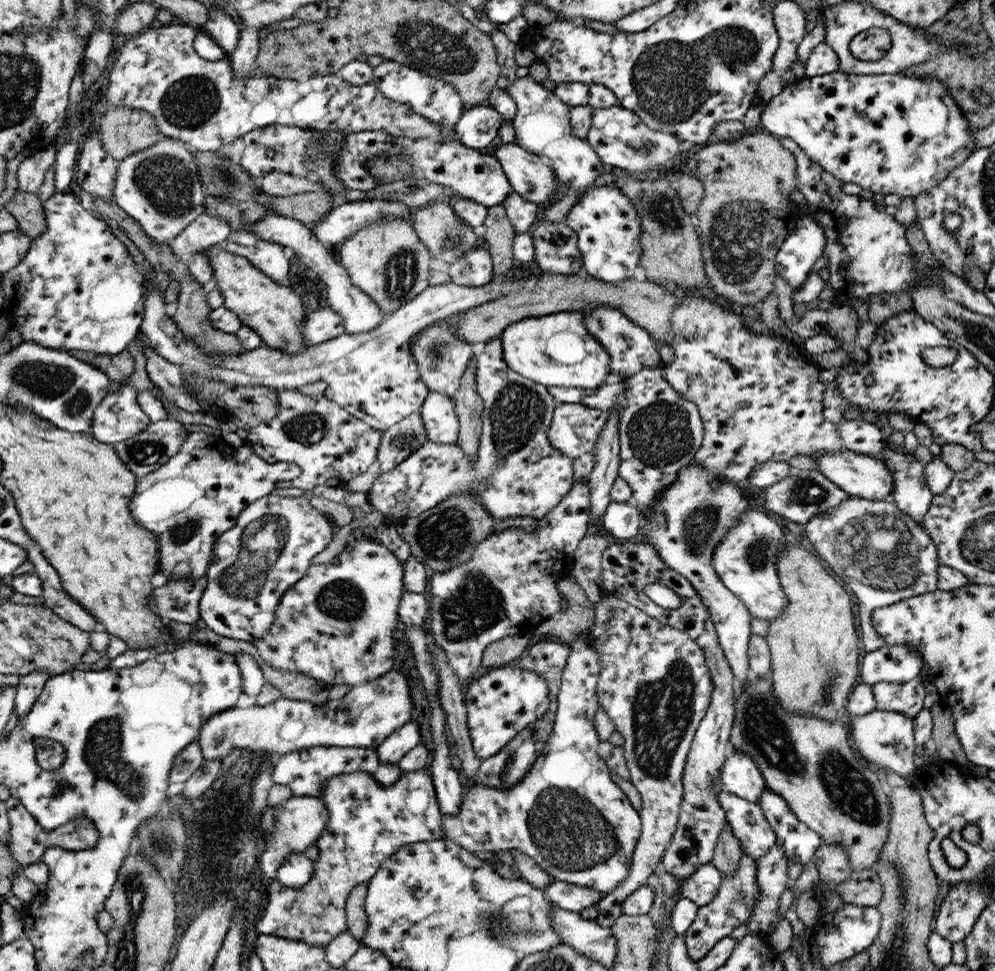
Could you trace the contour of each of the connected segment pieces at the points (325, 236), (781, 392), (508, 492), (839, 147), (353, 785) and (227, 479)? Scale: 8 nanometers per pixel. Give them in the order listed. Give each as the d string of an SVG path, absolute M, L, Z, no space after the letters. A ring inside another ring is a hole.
M370 199L337 203L322 220L309 226L324 246L337 246L363 226L383 216L403 216L409 211L402 201Z
M685 292L684 298L677 299L678 305L676 309L672 311L672 336L674 336L673 344L669 346L674 349L674 356L672 363L666 367L663 372L664 380L686 400L693 402L699 410L702 427L703 427L703 441L696 451L695 458L699 465L702 465L705 469L708 469L715 477L718 477L723 483L738 483L740 480L746 480L750 476L759 464L774 460L776 462L786 462L794 456L810 456L814 454L822 454L823 452L838 452L843 449L842 438L836 430L836 425L826 421L823 417L823 394L824 385L820 381L821 369L818 364L810 360L794 360L790 357L792 351L796 347L796 344L792 341L780 339L772 336L758 336L752 331L752 328L748 328L746 322L739 312L734 308L727 306L722 300L709 300L704 296L696 296L691 292Z
M500 338L486 343L486 350L476 360L476 392L483 400L481 422L483 425L476 451L475 461L472 462L460 448L451 444L440 444L430 439L404 463L400 463L390 472L381 473L376 477L374 485L366 496L373 508L383 514L386 525L403 523L407 518L418 516L422 512L437 507L453 494L471 492L475 494L488 514L495 520L514 518L515 516L530 516L544 518L553 508L560 504L573 487L573 462L562 451L554 448L548 438L548 428L553 418L556 400L543 384L535 383L529 378L520 376L508 367L505 362L504 345Z
M840 70L823 74L822 76L802 77L799 81L794 81L794 84L781 88L776 95L766 95L763 103L763 111L760 115L760 126L770 135L776 138L791 138L802 148L806 156L810 160L817 162L826 172L833 174L838 180L846 182L854 182L860 188L869 190L873 193L883 194L898 194L900 197L917 197L921 192L929 190L933 186L938 186L951 172L958 168L969 156L977 149L975 138L971 131L970 123L967 116L964 116L962 109L952 100L949 88L936 77L913 77L908 76L904 72L894 74L856 74L845 73Z
M426 768L413 772L400 770L400 779L390 787L378 785L372 775L364 772L340 775L324 783L318 798L324 802L329 821L316 843L319 857L314 861L312 879L297 889L282 885L280 881L271 881L266 892L268 904L264 908L264 914L255 924L258 935L266 934L303 940L312 946L326 947L339 934L349 930L345 911L346 900L359 884L370 882L370 879L380 870L383 860L397 854L400 849L410 844L441 840L444 837L437 792L433 786L433 778Z
M190 432L180 450L168 463L138 480L138 496L134 496L134 500L130 499L129 509L134 512L134 520L138 520L142 528L150 528L149 531L158 537L161 562L158 573L164 574L168 581L179 578L205 581L206 571L214 555L215 543L224 532L237 523L241 512L254 501L269 495L277 488L278 482L291 481L300 475L301 468L297 464L270 464L247 445L236 450L219 434Z

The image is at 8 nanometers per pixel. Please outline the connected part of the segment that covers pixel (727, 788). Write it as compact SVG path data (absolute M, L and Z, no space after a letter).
M735 749L729 750L720 778L725 792L749 803L757 804L767 788L756 763L747 754Z

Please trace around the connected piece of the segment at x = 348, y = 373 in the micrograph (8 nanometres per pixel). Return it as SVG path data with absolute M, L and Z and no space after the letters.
M138 264L140 271L144 275L144 287L146 288L146 300L144 300L144 315L141 324L141 331L143 331L149 342L149 346L167 362L173 366L178 366L186 373L192 373L199 379L216 379L217 381L224 381L231 385L266 385L267 387L275 388L279 391L283 389L295 389L306 384L314 384L318 380L324 380L328 384L324 392L324 396L328 399L342 405L348 412L352 413L358 420L362 420L365 424L372 426L373 429L378 431L388 431L392 429L394 424L404 421L404 418L410 416L414 412L419 412L425 398L427 397L428 388L426 383L422 380L418 366L414 362L414 356L410 354L411 341L416 339L418 334L422 333L424 329L428 329L430 325L434 325L440 321L454 319L466 313L468 310L477 308L482 304L500 299L506 295L510 295L512 291L520 291L520 289L530 286L531 279L522 280L517 279L510 281L510 284L503 284L500 279L490 281L486 286L476 288L468 288L468 286L461 286L454 284L452 281L447 284L440 284L440 286L429 286L421 295L415 299L410 300L410 303L398 308L394 311L392 316L388 316L380 326L376 326L370 332L364 334L347 334L344 333L338 338L327 340L325 343L314 345L312 348L302 350L296 356L290 356L286 352L280 350L272 350L272 348L257 347L252 351L242 353L242 355L210 355L204 352L203 349L198 349L196 344L188 340L185 335L180 332L173 318L166 314L165 300L160 294L160 284L158 279L149 281L145 278L145 272L142 266Z

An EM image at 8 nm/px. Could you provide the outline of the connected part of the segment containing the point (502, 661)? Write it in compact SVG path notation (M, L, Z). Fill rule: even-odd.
M532 636L505 637L490 644L485 652L483 665L497 667L509 665L510 662L513 662L526 652L526 649L532 643Z

